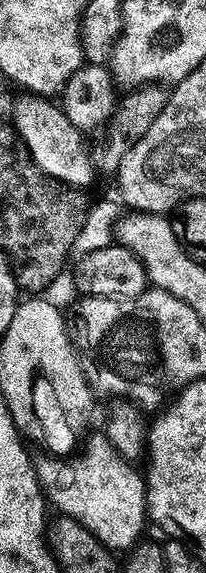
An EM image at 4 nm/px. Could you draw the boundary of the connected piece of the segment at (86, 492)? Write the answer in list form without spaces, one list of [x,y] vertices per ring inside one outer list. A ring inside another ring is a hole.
[[[99,431],[99,433],[93,434],[91,438],[89,437],[90,436],[88,436],[81,445],[81,453],[83,449],[83,457],[79,457],[80,455],[71,455],[68,457],[63,455],[43,455],[43,458],[38,458],[38,460],[35,461],[35,474],[39,477],[39,485],[43,488],[44,498],[46,498],[54,508],[56,505],[56,507],[59,508],[58,512],[62,514],[62,516],[77,519],[77,523],[84,525],[85,528],[88,529],[88,531],[105,546],[106,549],[110,549],[112,551],[120,551],[119,549],[123,549],[122,551],[130,550],[131,546],[136,544],[136,542],[144,536],[143,524],[146,526],[149,521],[147,516],[147,482],[144,474],[140,472],[140,470],[138,473],[138,471],[135,470],[136,466],[132,464],[132,462],[128,461],[127,458],[121,456],[117,451],[117,447],[113,447],[113,443],[109,438],[107,438],[106,432]]]

